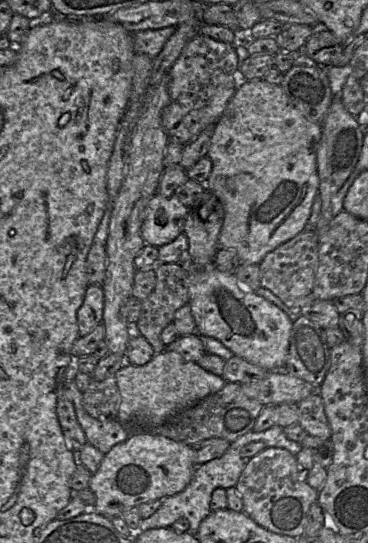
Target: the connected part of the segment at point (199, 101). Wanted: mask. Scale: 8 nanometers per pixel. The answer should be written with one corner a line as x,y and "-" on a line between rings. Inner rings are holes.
198,34
185,47
169,72
170,103
162,113
163,127
170,140
187,145
224,113
240,83
239,60
230,43

